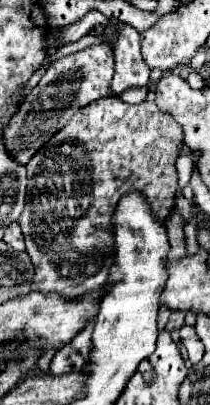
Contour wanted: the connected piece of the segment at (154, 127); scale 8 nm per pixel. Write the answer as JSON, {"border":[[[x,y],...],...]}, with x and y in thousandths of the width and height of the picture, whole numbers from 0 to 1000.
{"border":[[[490,240],[424,264],[386,264],[338,299],[271,328],[233,353],[157,383],[129,437],[138,437],[138,491],[100,526],[90,556],[119,580],[129,625],[167,659],[157,699],[214,723],[281,723],[310,733],[376,733],[510,699],[519,664],[548,654],[548,590],[529,570],[529,536],[586,481],[671,477],[729,536],[795,546],[833,516],[843,481],[843,412],[852,368],[871,363],[871,319],[729,249],[662,259],[586,254],[567,240]]]}

